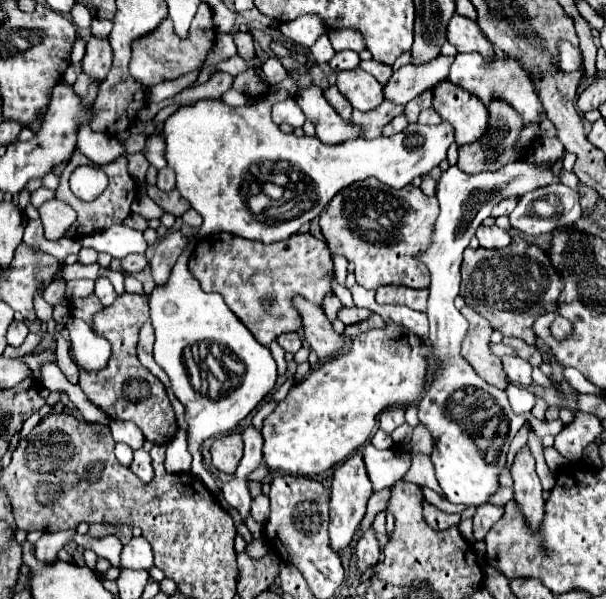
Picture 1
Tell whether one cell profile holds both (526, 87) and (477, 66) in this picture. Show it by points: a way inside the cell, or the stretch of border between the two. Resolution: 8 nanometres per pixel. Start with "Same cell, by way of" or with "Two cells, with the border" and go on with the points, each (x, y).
Same cell, by way of (499, 74)

